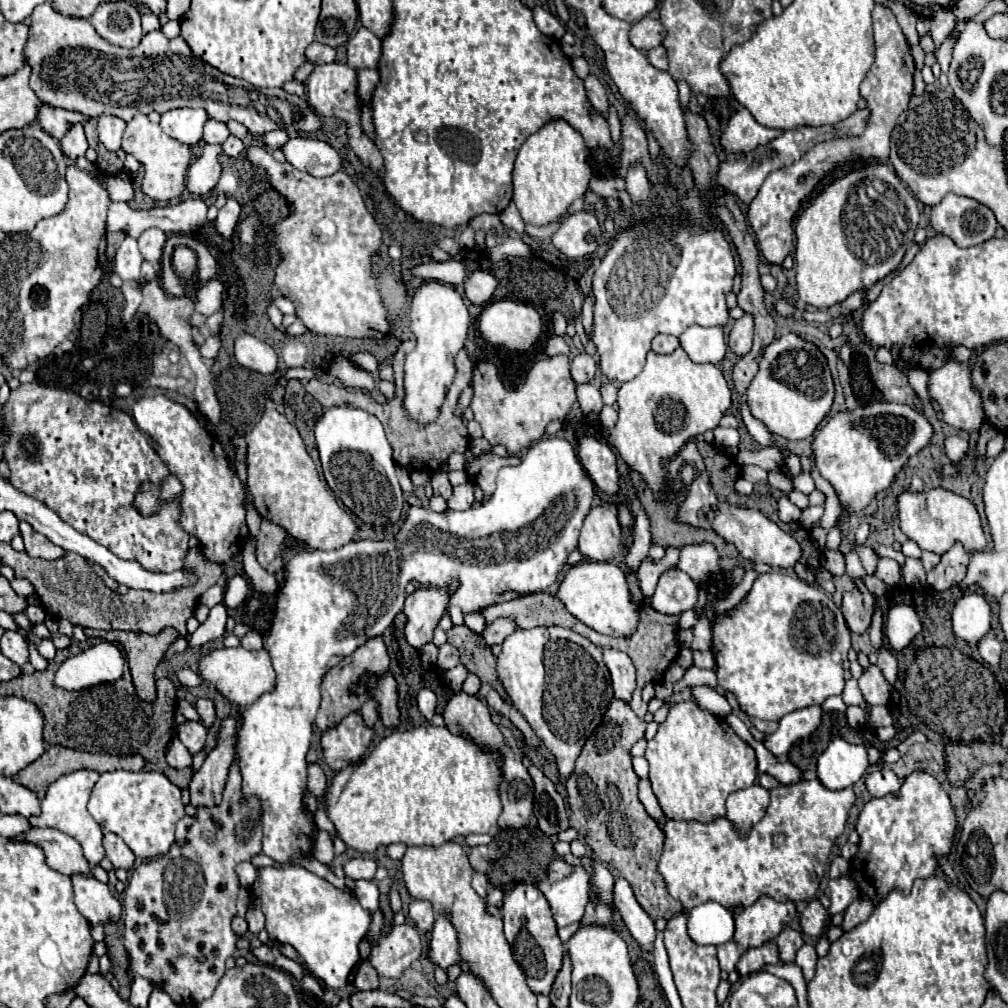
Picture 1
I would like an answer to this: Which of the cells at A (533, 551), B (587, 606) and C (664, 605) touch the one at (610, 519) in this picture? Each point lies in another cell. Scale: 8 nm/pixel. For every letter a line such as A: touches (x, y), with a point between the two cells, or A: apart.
A: touches (582, 525)
B: touches (599, 561)
C: apart

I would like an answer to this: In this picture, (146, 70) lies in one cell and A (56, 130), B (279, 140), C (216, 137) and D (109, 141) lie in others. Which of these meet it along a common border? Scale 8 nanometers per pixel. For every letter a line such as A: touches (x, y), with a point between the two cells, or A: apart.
A: touches (65, 109)
B: touches (277, 129)
C: touches (217, 119)
D: touches (113, 115)

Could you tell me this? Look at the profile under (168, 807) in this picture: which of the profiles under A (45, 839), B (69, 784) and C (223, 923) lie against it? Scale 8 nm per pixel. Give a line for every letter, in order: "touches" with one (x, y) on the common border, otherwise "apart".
A: apart
B: touches (88, 811)
C: touches (171, 844)

